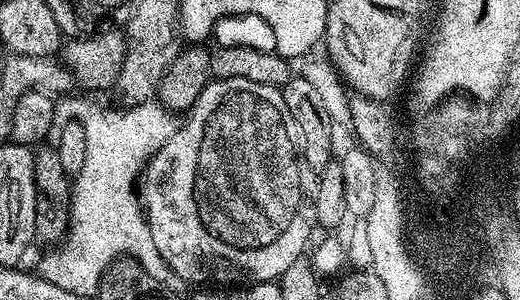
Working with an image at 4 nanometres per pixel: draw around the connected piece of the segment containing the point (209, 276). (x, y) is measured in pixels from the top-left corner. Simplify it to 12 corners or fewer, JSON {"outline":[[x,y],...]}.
{"outline":[[215,79],[147,160],[184,284],[270,283],[317,231],[280,88]]}

